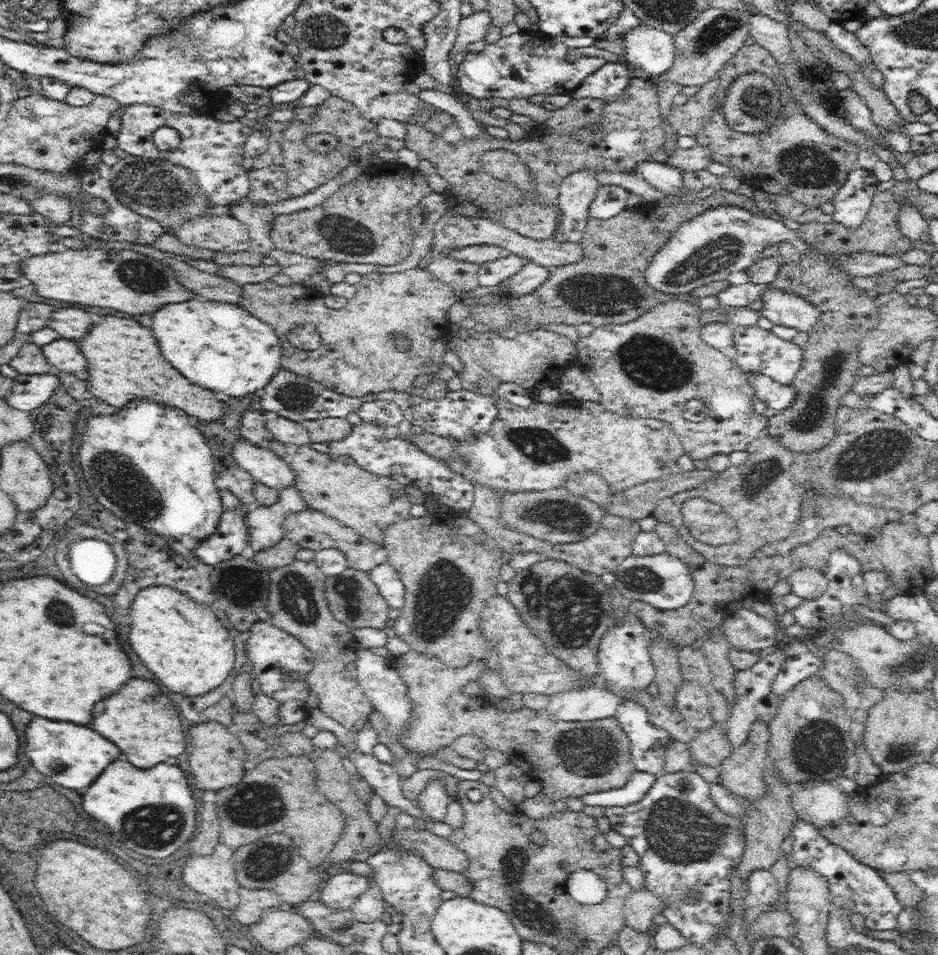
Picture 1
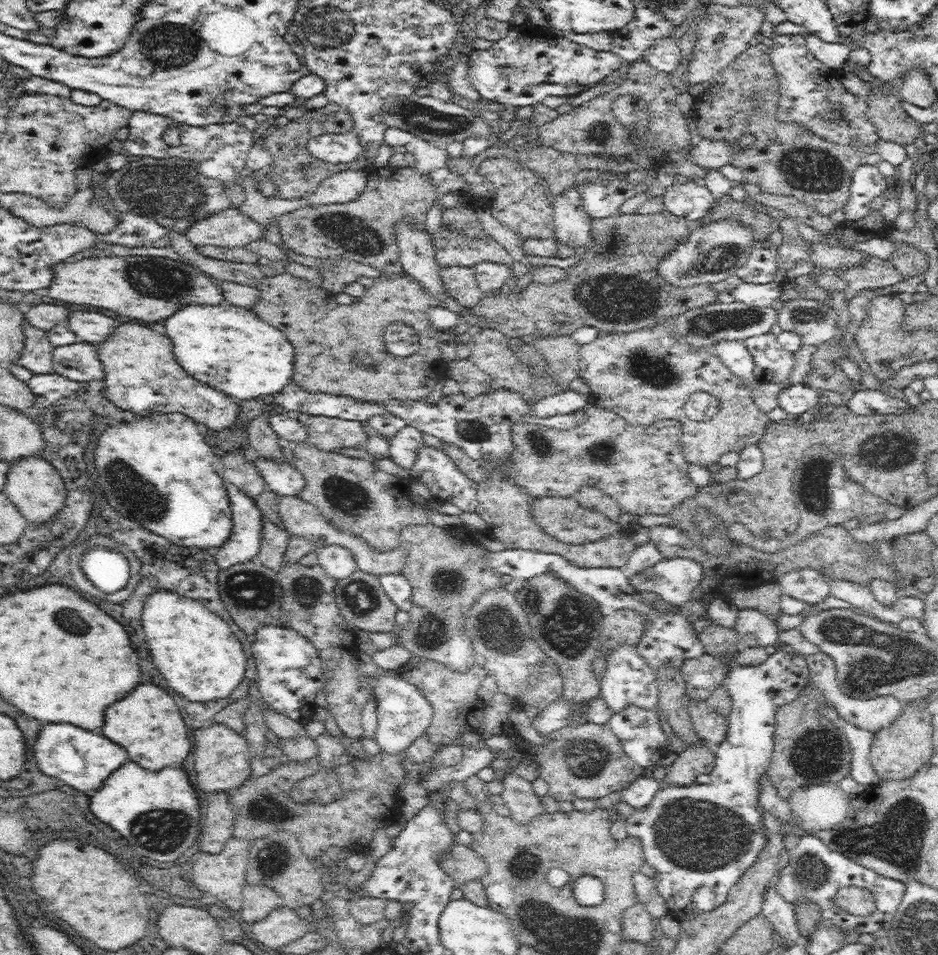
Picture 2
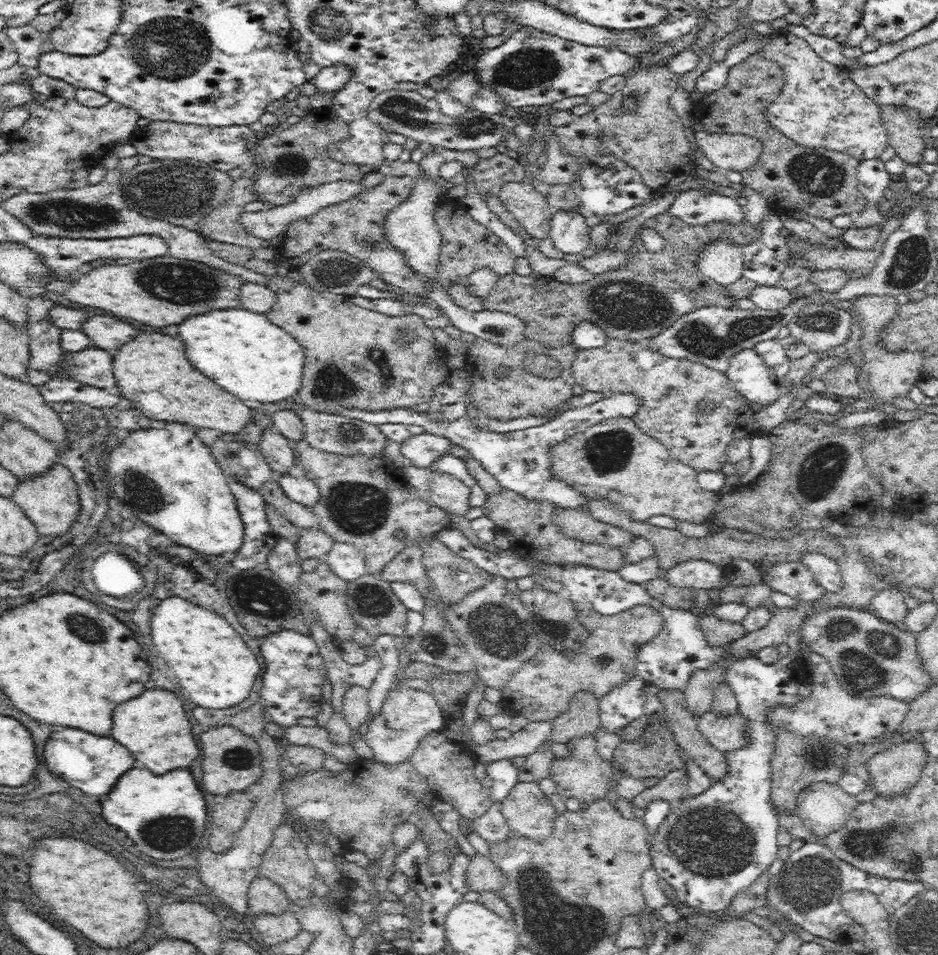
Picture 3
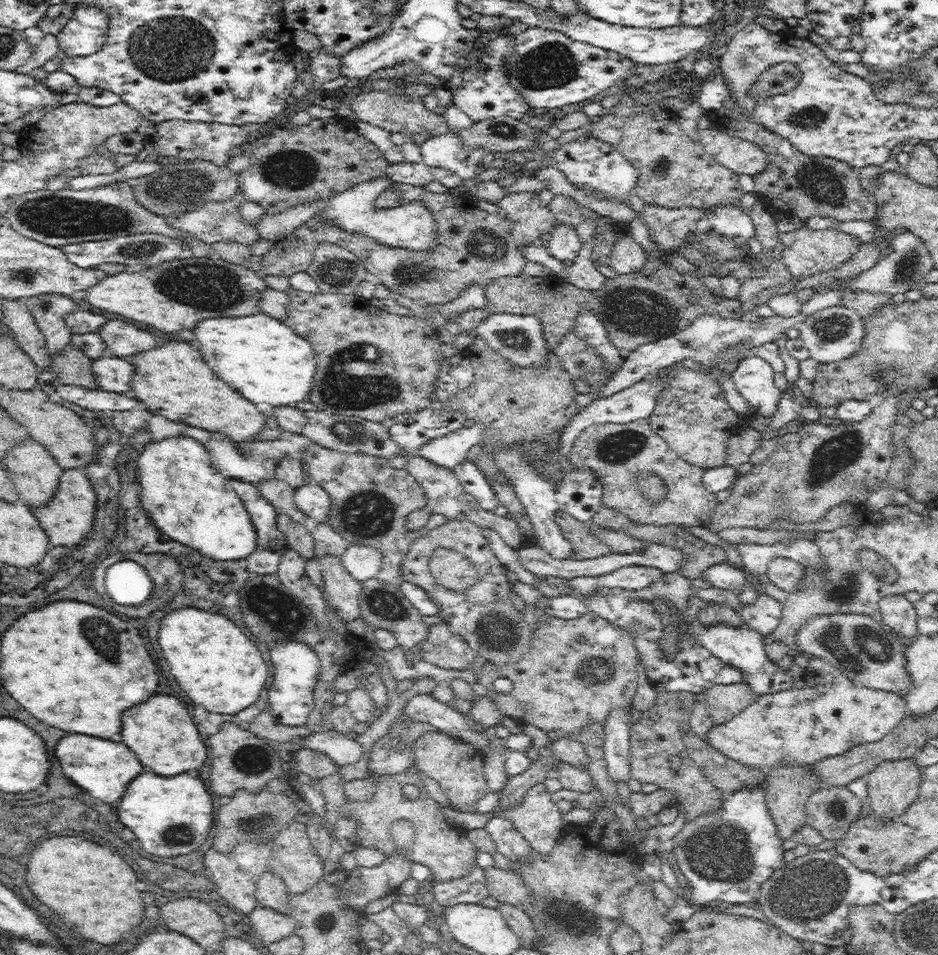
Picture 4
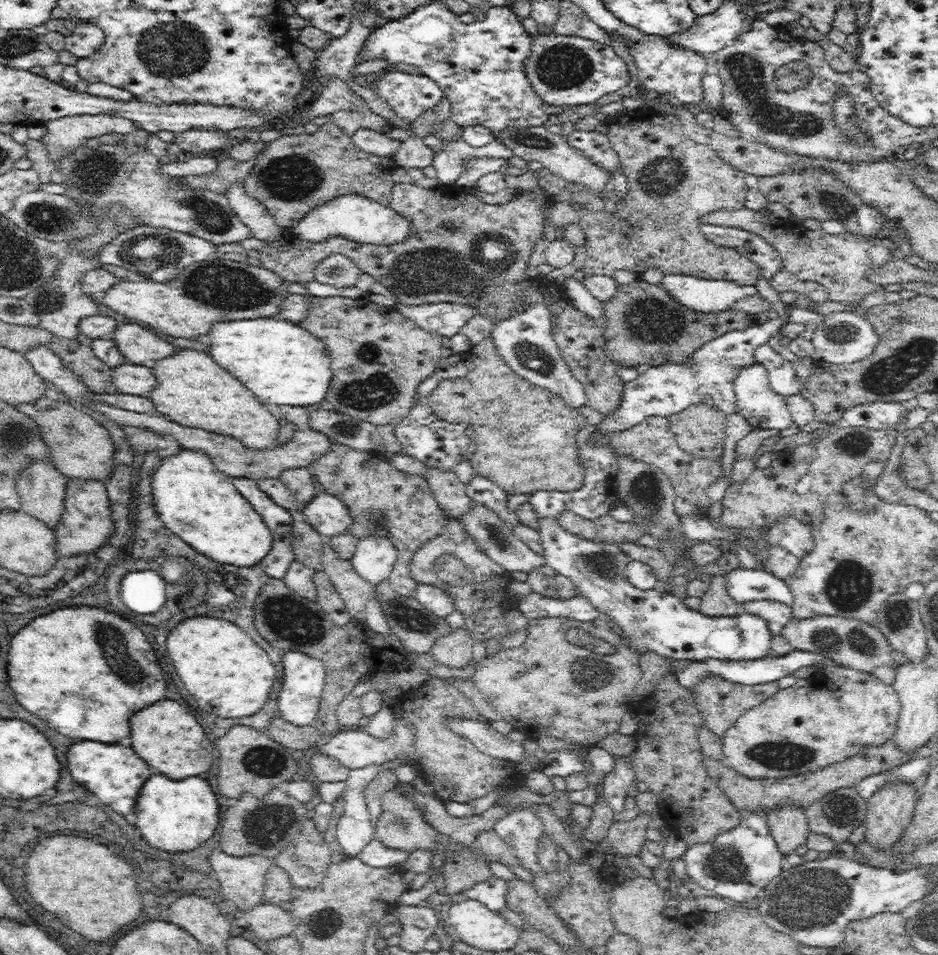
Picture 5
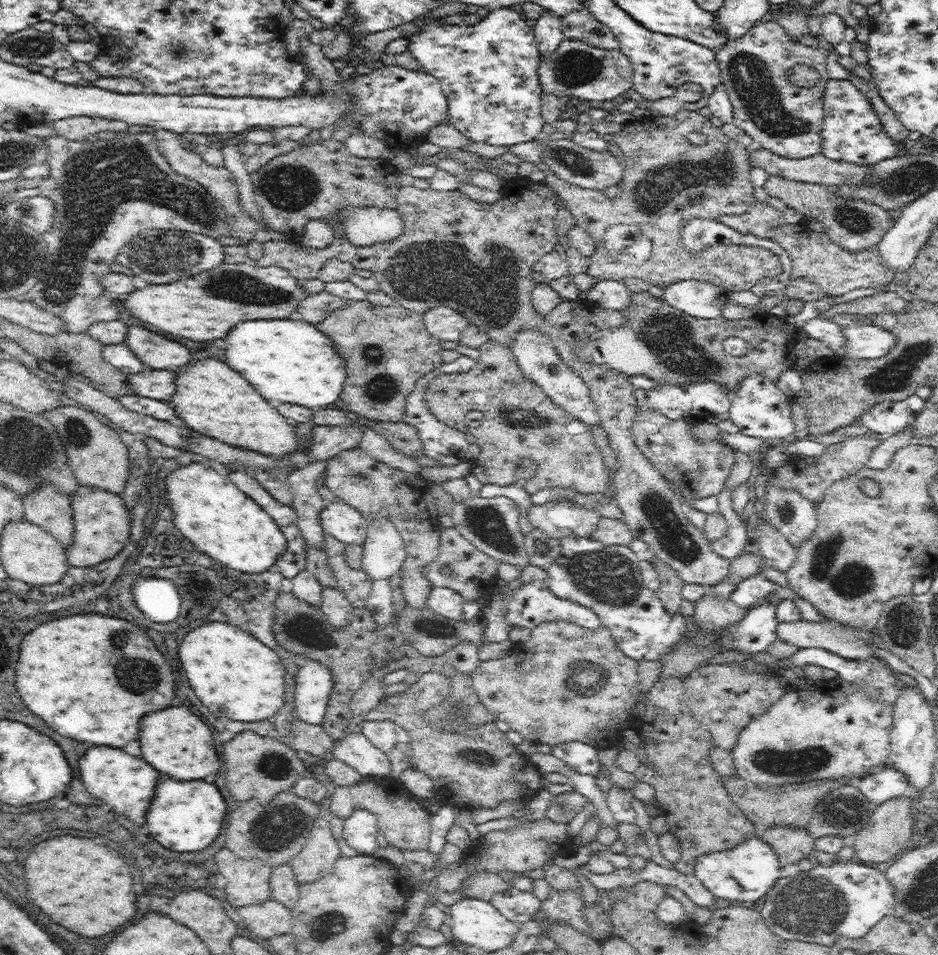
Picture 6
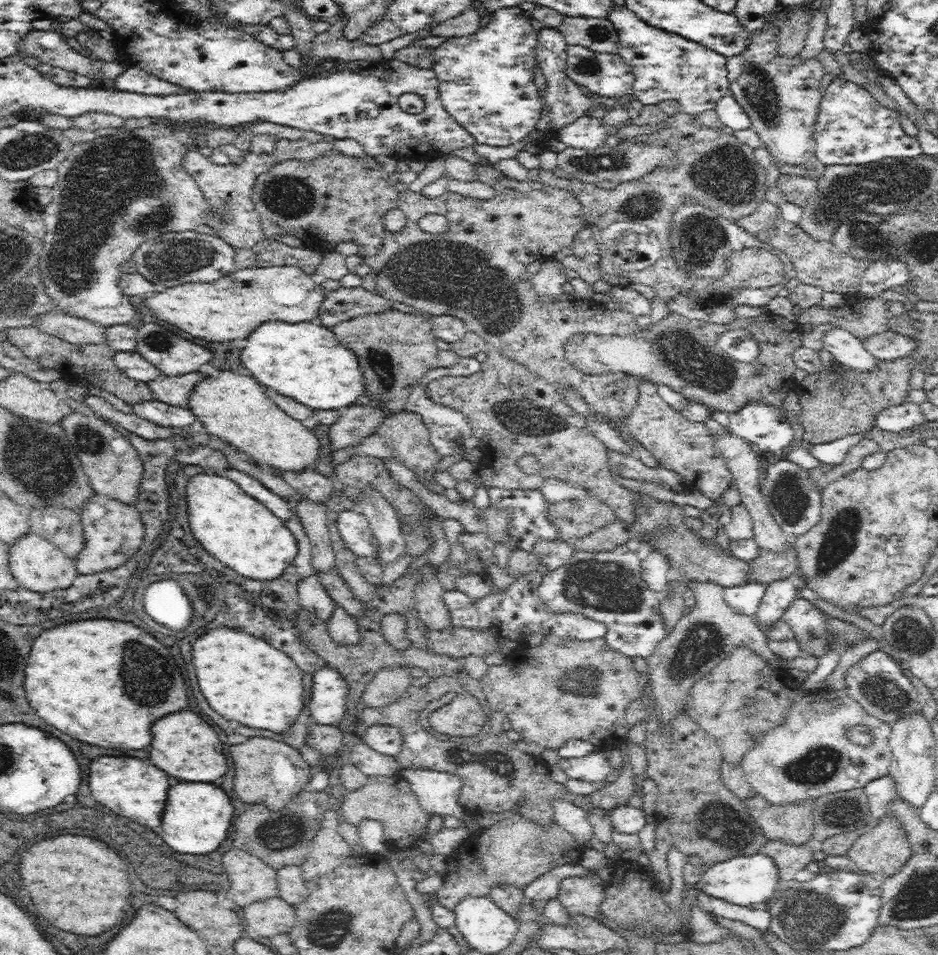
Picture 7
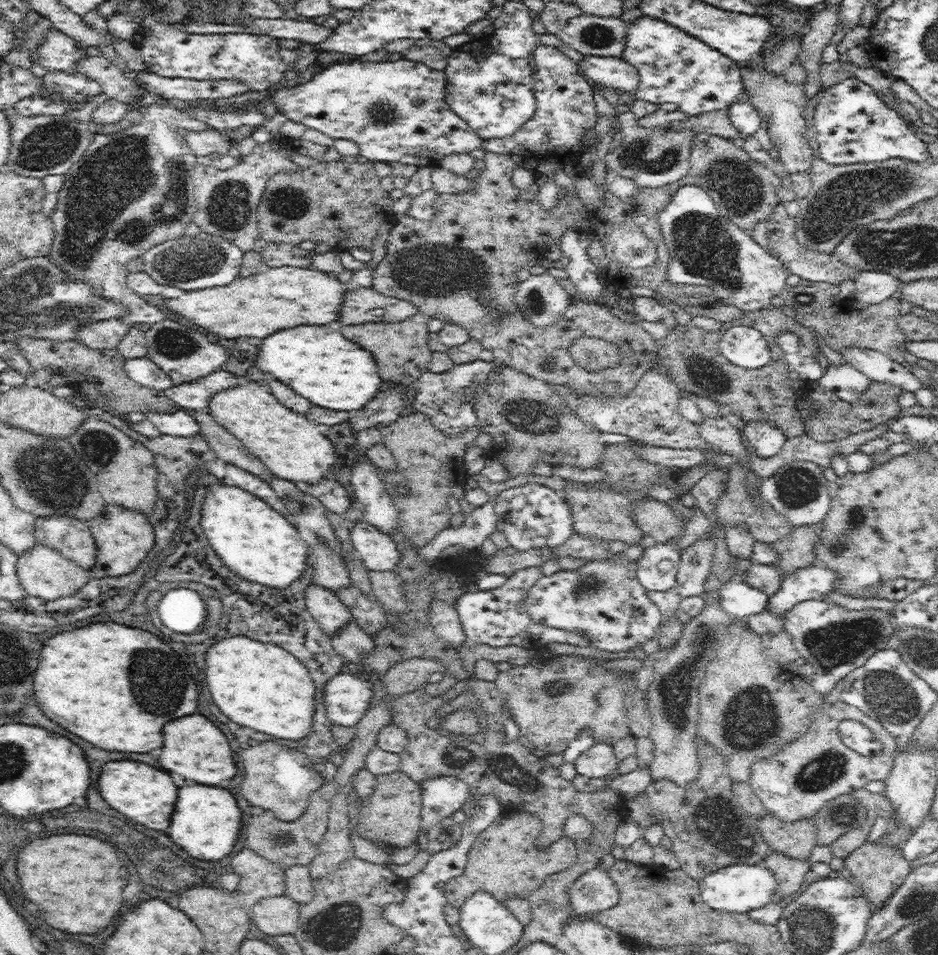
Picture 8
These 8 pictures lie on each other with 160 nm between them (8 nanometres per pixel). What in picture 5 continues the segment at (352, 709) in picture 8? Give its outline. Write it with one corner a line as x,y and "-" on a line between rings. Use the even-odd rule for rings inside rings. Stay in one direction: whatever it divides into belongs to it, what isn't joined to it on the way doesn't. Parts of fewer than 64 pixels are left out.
286,650
282,651
280,662
282,663
282,684
276,694
278,716
294,727
313,725
320,703
320,694
325,685
326,674
323,661
310,656
307,652

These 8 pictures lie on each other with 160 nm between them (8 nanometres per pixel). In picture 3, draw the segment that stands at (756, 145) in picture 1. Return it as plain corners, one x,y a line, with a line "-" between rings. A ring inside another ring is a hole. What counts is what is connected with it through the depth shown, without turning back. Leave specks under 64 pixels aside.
764,50
752,54
728,68
726,82
718,90
701,93
694,104
692,116
709,133
742,133
755,136
763,142
760,156
754,164
741,170
740,174
742,184
757,190
768,203
781,204
784,208
824,220
831,220
839,214
860,213
866,206
857,187
856,169
860,165
859,159
825,146
798,144
766,118
766,108
782,90
782,74
781,67
766,57

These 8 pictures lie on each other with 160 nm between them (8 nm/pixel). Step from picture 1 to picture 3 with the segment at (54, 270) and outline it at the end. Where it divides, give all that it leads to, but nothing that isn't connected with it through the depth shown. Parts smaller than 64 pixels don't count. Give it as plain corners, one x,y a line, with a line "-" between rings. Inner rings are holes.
170,254
155,258
132,259
130,264
100,264
98,268
92,268
88,272
75,273
69,279
70,288
63,292
63,297
72,303
81,304
84,307
103,309
118,318
132,318
142,324
150,326
168,326
178,324
188,314
208,312
211,309
226,309
240,306
238,299
238,286
242,284
234,276
227,276
220,270
209,268
193,259
178,259

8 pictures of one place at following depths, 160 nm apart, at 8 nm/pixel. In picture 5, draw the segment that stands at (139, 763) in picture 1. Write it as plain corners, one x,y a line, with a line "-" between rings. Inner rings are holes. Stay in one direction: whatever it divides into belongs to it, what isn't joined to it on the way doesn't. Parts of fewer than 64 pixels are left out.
160,700
134,712
130,716
130,740
132,750
150,766
152,772
166,774
172,780
206,772
212,766
210,740
204,736
200,724
186,706
176,700

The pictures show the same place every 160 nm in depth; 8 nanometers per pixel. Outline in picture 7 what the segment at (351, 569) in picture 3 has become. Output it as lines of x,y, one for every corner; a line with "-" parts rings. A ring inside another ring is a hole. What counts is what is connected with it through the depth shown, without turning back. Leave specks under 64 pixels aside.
370,491
365,494
359,509
366,514
374,538
377,539
378,548
374,559
378,566
384,569
406,556
406,541
402,535
402,526
388,501
378,492

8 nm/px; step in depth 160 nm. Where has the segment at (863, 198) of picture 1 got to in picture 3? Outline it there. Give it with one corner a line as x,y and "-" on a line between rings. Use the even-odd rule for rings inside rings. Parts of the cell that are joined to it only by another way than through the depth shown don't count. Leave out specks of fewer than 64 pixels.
879,158
862,161
856,169
856,180
864,197
864,206
878,205
880,200
887,200
890,173

